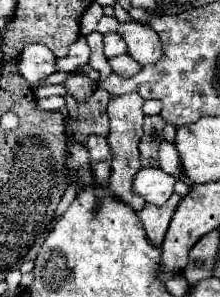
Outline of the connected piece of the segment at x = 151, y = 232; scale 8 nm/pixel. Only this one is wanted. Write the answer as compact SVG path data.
M172 195L164 205L156 207L156 205L146 205L142 211L138 211L138 219L142 221L144 225L144 231L146 231L146 237L152 245L160 247L162 245L162 239L166 235L166 229L168 229L168 223L174 215L174 209L180 201L180 195Z

